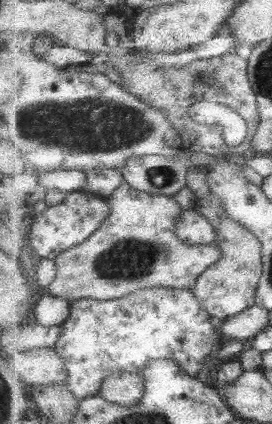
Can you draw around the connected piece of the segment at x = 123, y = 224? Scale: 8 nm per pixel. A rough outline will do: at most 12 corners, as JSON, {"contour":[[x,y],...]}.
{"contour":[[125,181],[93,236],[55,258],[72,303],[189,288],[222,258],[173,197]]}

